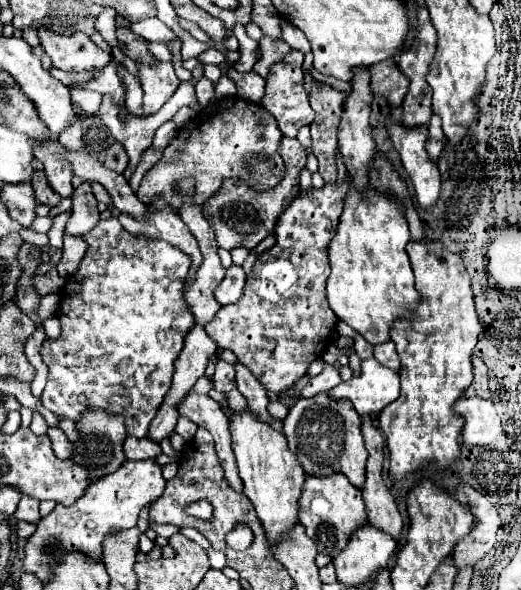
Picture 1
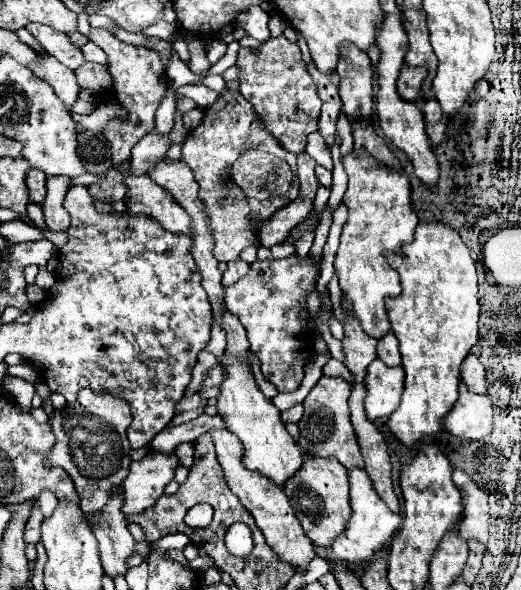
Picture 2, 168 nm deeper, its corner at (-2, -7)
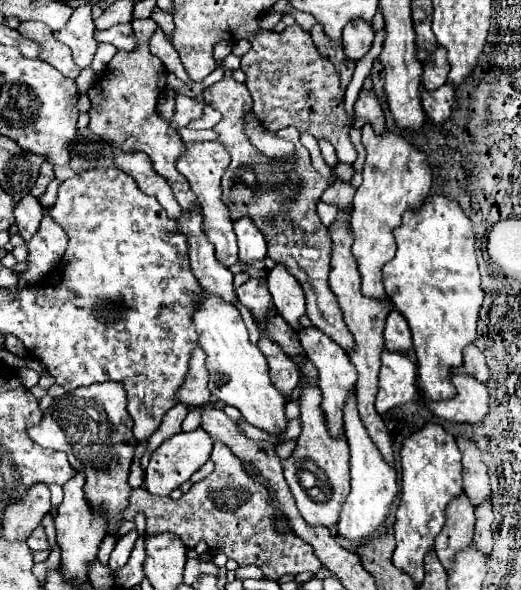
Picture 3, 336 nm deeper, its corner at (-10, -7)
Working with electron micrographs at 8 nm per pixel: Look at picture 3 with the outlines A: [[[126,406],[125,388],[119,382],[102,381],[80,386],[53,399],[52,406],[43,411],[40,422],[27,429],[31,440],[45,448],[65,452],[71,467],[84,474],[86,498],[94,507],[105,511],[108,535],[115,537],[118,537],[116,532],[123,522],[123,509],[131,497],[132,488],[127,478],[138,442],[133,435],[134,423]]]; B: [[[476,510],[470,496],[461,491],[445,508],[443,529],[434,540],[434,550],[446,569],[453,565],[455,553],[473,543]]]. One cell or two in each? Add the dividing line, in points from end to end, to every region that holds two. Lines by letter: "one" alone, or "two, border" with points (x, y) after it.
A: one
B: one

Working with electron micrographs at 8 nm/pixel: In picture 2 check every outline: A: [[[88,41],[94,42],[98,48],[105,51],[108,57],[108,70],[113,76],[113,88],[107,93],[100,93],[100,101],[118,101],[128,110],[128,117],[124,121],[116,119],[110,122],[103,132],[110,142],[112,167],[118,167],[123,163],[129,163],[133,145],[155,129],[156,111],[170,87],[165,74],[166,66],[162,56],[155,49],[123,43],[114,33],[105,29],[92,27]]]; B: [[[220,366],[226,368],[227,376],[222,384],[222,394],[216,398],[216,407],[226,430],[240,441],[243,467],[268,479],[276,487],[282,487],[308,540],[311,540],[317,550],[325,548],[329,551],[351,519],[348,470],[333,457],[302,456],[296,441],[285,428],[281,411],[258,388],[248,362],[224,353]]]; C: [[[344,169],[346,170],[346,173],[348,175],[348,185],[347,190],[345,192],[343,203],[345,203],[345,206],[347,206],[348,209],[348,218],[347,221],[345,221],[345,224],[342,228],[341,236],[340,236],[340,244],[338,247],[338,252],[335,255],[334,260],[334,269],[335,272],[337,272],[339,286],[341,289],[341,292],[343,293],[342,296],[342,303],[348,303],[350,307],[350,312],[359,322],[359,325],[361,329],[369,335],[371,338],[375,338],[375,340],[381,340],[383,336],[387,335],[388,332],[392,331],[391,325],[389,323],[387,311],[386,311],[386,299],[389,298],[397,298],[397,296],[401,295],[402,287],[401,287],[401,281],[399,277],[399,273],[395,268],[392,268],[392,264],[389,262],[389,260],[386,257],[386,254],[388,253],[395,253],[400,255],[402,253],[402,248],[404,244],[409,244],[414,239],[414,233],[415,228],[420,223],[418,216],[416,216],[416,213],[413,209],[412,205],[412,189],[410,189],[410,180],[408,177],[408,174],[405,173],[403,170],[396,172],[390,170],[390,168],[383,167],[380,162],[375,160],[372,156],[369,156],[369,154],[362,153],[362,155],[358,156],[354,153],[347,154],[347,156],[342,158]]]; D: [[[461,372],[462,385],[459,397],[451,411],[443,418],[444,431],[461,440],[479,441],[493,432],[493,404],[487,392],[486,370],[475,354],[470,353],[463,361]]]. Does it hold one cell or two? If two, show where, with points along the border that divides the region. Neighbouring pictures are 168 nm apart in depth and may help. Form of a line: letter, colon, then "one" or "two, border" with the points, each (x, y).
A: one
B: two, border (303, 456), (302, 464), (297, 473), (282, 487)
C: one
D: two, border (463, 383), (469, 391), (487, 395)

